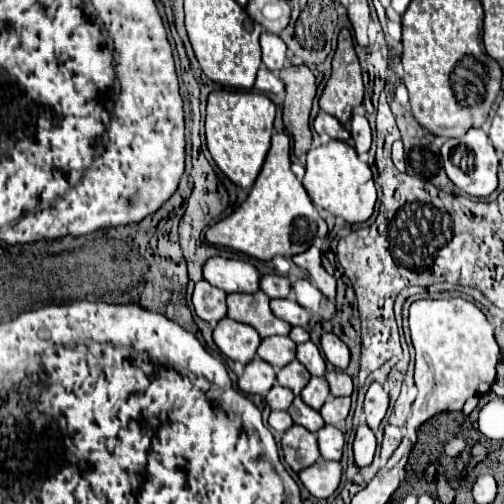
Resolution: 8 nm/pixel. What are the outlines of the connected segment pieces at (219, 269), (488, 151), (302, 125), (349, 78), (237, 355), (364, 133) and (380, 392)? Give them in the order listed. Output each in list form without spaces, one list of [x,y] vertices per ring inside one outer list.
[[[212,257],[204,265],[204,279],[226,293],[256,293],[260,277],[254,265],[238,259]]]
[[[470,129],[464,137],[458,137],[458,139],[448,139],[444,145],[442,145],[442,161],[444,161],[444,169],[450,177],[450,181],[466,191],[468,195],[474,195],[474,197],[488,197],[496,185],[498,185],[498,179],[496,179],[496,171],[498,171],[498,157],[496,157],[496,151],[490,143],[490,137],[484,129]]]
[[[292,65],[282,69],[280,79],[286,85],[284,125],[294,139],[294,155],[304,157],[312,145],[310,109],[316,95],[316,81],[306,65]]]
[[[342,29],[332,59],[332,75],[320,97],[320,109],[334,115],[342,125],[348,125],[352,109],[362,103],[362,95],[362,71],[354,53],[352,33],[348,29]]]
[[[224,317],[214,329],[214,343],[226,357],[246,365],[256,357],[260,335],[254,327]]]
[[[354,115],[352,123],[350,123],[350,133],[354,139],[354,147],[358,151],[358,155],[368,153],[370,143],[372,143],[372,131],[370,131],[370,123],[364,115]]]
[[[372,383],[368,387],[366,393],[366,401],[364,401],[364,415],[366,415],[366,423],[376,431],[378,425],[382,423],[382,419],[388,413],[388,405],[390,405],[390,395],[384,389],[382,383]]]

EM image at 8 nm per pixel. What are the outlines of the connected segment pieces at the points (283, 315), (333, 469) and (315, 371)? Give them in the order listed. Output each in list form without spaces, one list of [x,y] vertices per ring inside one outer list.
[[[272,299],[270,301],[270,307],[272,307],[272,313],[276,317],[280,317],[282,321],[288,321],[290,325],[298,325],[298,327],[304,327],[308,329],[308,323],[310,323],[310,315],[308,311],[304,311],[304,307],[300,307],[294,299]]]
[[[320,459],[312,467],[298,473],[302,485],[318,499],[328,499],[342,483],[342,465],[338,461]]]
[[[312,341],[298,345],[296,359],[310,371],[310,375],[324,375],[326,371],[326,359]]]

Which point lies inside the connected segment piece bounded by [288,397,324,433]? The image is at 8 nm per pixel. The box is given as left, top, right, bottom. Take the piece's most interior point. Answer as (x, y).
(302, 414)

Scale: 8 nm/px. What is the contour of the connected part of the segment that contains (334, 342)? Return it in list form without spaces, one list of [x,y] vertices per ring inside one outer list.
[[[324,333],[322,339],[320,339],[320,343],[322,343],[322,351],[324,351],[326,359],[336,369],[346,371],[346,367],[350,363],[350,351],[348,351],[348,347],[336,335],[332,335],[332,333]]]

